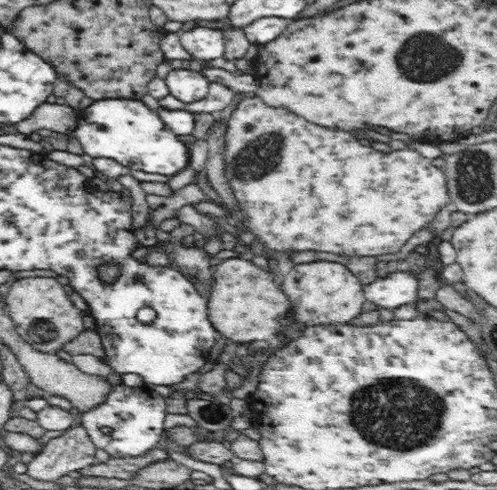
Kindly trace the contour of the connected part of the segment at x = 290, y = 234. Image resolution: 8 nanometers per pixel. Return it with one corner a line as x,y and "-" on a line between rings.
250,95
240,101
224,136
225,176
239,205
233,216
267,248
277,252
327,252
345,257
397,254
401,246
425,228
443,206
451,206
445,173
419,152
379,152
363,146
343,130
325,130
297,117
289,109
271,107

